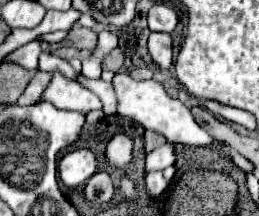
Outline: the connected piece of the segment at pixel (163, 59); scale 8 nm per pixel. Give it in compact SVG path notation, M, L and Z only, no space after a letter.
M152 32L148 38L148 52L160 68L168 70L172 66L172 54L174 52L172 52L172 38L168 34Z

